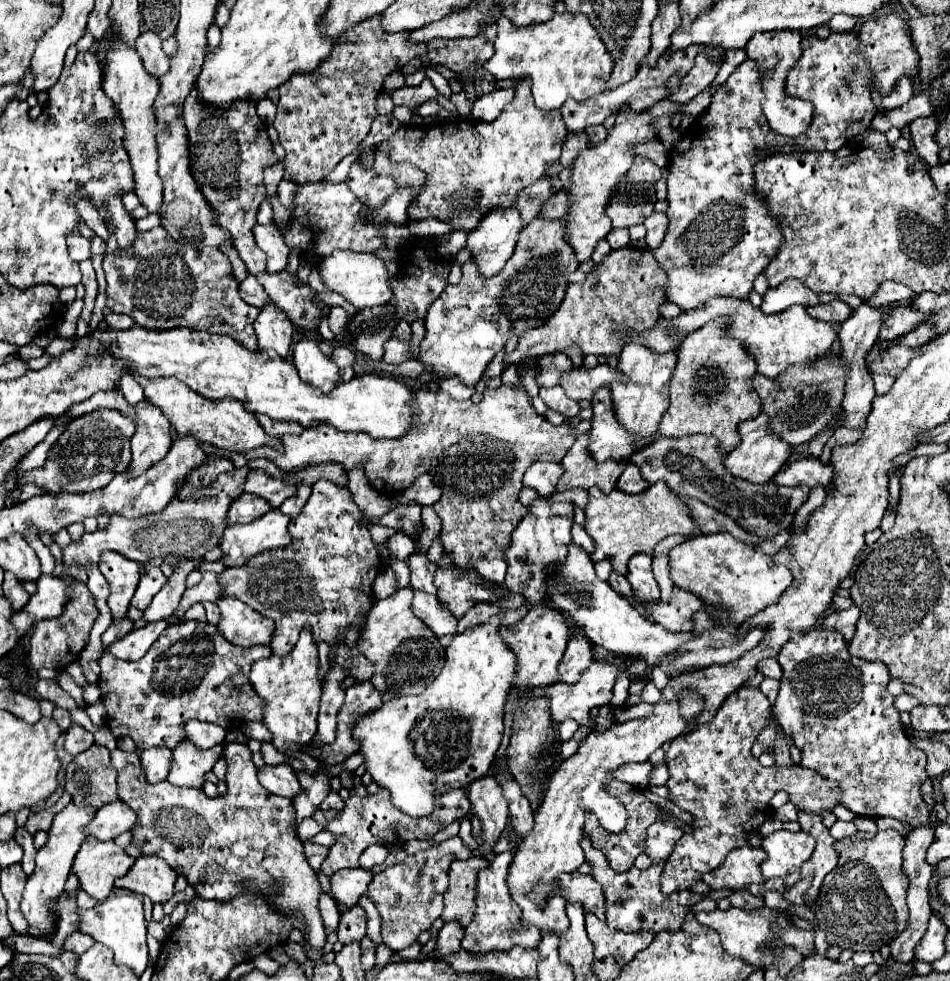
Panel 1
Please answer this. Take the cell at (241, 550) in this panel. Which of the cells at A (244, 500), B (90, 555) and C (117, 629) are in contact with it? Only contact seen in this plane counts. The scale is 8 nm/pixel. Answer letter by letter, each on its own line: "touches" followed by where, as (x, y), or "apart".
A: touches (252, 521)
B: touches (221, 535)
C: apart

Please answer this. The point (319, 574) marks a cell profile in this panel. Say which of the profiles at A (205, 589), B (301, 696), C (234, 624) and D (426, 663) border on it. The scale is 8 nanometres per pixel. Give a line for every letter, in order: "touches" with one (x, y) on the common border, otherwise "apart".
A: touches (219, 585)
B: touches (297, 640)
C: touches (254, 610)
D: touches (366, 660)

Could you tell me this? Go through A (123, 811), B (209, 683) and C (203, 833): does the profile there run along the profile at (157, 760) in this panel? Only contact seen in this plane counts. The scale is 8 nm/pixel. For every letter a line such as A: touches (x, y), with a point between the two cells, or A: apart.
A: apart
B: touches (159, 746)
C: touches (145, 773)

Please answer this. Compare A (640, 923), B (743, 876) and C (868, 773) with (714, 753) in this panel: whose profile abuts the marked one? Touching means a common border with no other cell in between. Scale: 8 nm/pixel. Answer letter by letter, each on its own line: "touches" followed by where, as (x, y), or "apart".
A: touches (660, 887)
B: touches (724, 859)
C: touches (826, 778)

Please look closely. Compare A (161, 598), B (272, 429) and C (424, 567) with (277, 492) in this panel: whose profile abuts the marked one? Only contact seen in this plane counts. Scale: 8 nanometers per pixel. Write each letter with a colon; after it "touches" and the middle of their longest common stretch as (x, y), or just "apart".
A: apart
B: apart
C: apart

